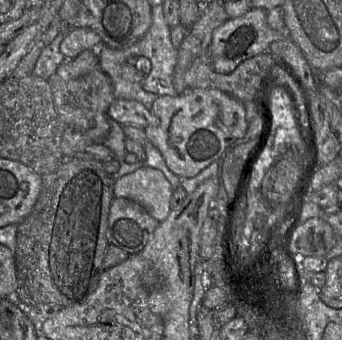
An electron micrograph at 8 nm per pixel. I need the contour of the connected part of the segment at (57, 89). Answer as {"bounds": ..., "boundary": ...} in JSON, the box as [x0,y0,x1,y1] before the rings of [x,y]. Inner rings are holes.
{"bounds":[49,65,115,143],"boundary":[[[98,65],[89,73],[73,79],[63,79],[56,72],[49,77],[53,101],[59,117],[66,125],[72,125],[86,134],[94,143],[106,138],[110,122],[108,108],[115,99],[109,76]]]}

